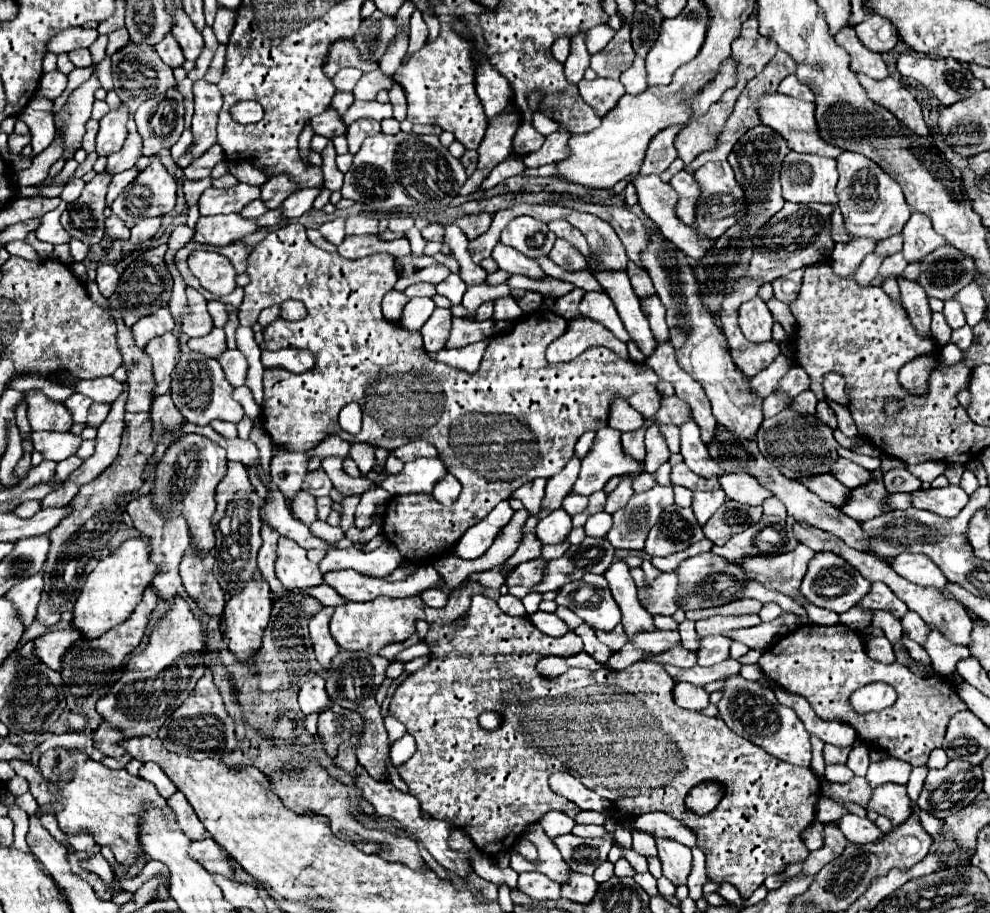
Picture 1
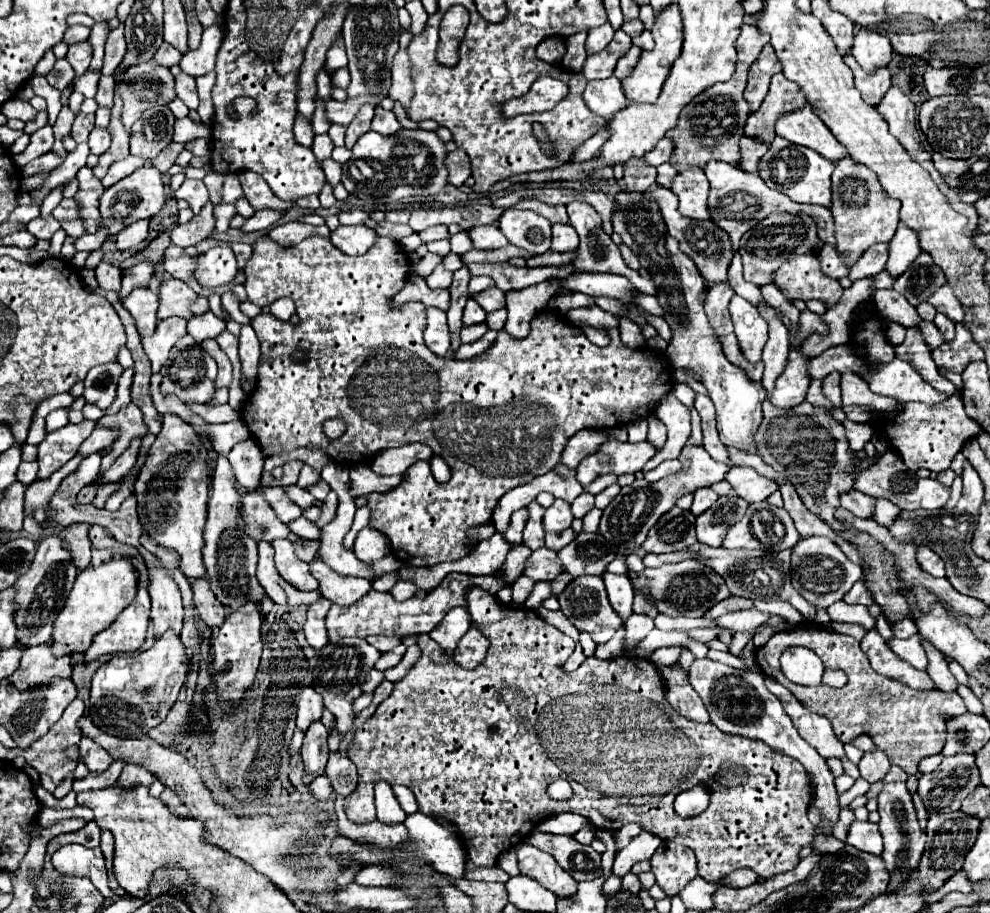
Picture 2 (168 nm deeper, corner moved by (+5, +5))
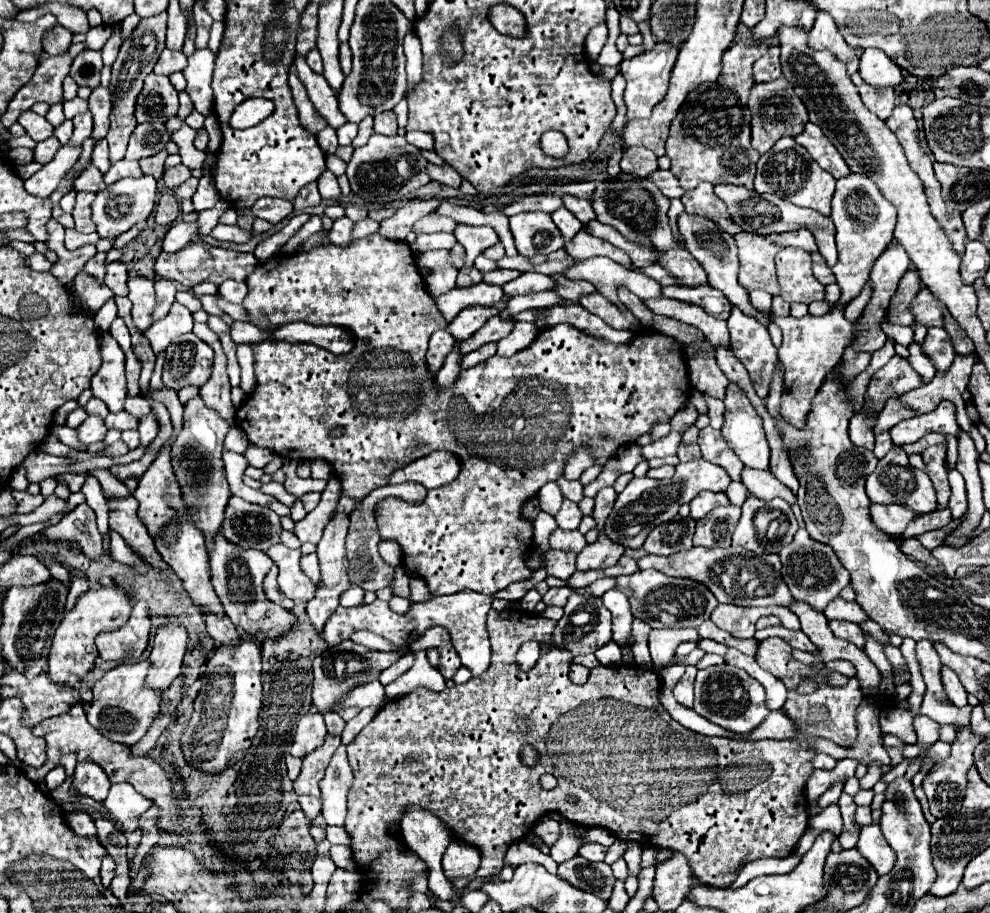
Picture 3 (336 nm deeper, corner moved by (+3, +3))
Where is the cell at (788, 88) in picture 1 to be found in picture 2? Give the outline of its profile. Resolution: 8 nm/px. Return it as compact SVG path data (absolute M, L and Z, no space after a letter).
M775 74L771 78L769 92L761 102L759 110L753 112L747 120L745 134L757 138L759 142L771 144L775 138L775 122L785 114L801 110L805 106L805 96L799 86L787 80L783 74Z

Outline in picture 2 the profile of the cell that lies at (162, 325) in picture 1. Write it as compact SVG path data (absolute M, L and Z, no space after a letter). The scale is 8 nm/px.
M135 288L123 298L123 306L135 318L139 336L149 336L157 328L157 294L151 288Z

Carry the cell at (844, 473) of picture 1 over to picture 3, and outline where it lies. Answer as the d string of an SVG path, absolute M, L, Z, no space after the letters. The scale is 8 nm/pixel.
M893 446L887 452L887 456L883 456L879 460L877 470L867 476L867 496L871 498L871 502L901 504L901 506L907 506L909 510L913 510L917 514L933 512L937 508L937 498L935 498L933 482L929 480L929 476L923 470L913 468L913 472L911 472L911 464L909 464L907 454L903 452L901 446Z

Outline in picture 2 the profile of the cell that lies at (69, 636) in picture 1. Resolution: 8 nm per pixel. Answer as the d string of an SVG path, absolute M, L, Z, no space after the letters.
M45 644L23 650L21 666L9 676L9 682L17 690L31 690L49 686L53 678L71 678L71 662L69 656L55 658L51 644Z

